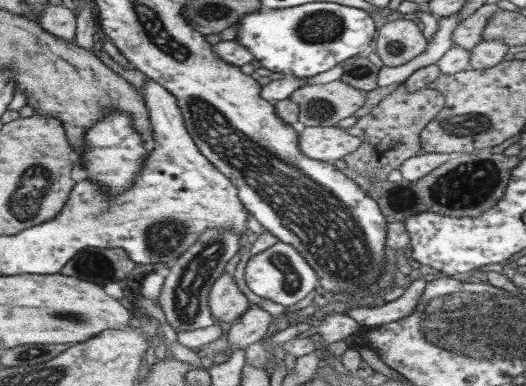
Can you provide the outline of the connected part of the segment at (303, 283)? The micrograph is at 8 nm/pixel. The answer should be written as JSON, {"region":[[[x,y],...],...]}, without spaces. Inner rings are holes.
{"region":[[[278,240],[272,246],[262,249],[262,252],[247,258],[244,282],[250,292],[284,307],[296,304],[319,284],[316,273],[300,253],[290,244]]]}

